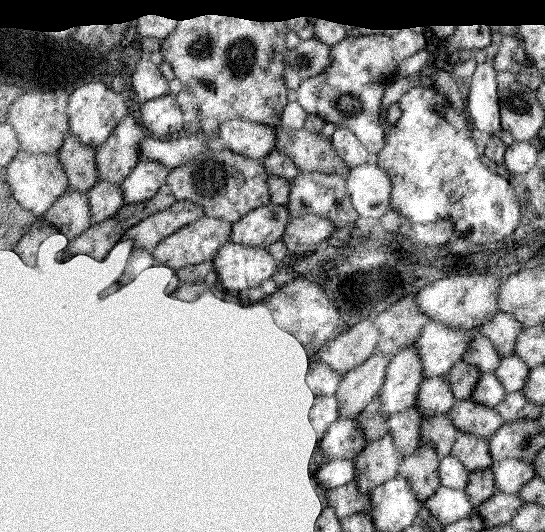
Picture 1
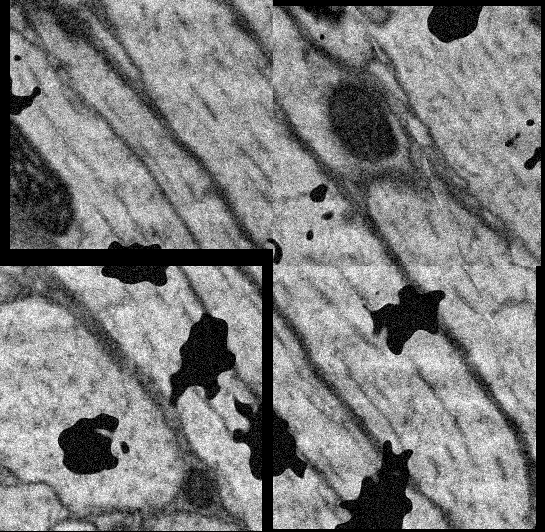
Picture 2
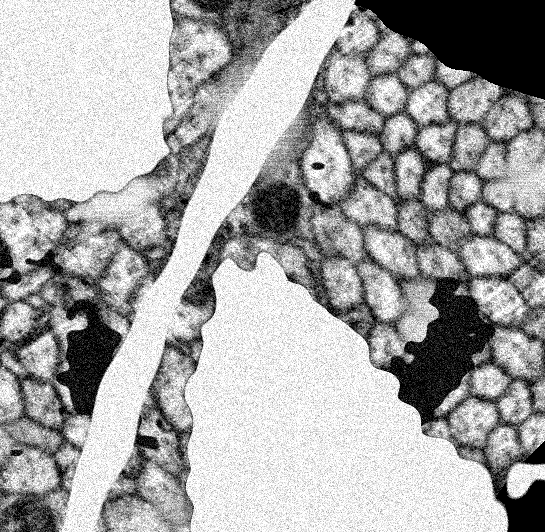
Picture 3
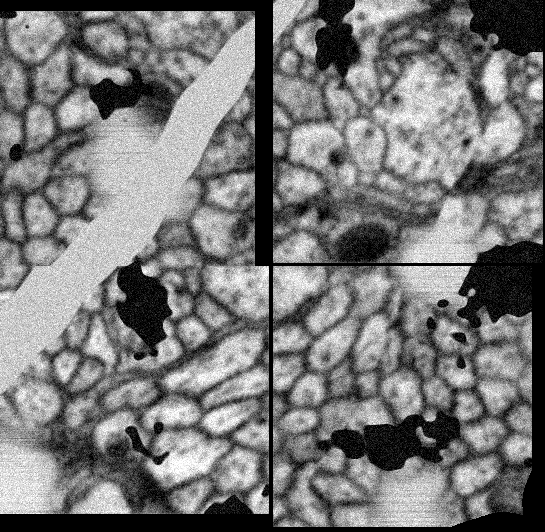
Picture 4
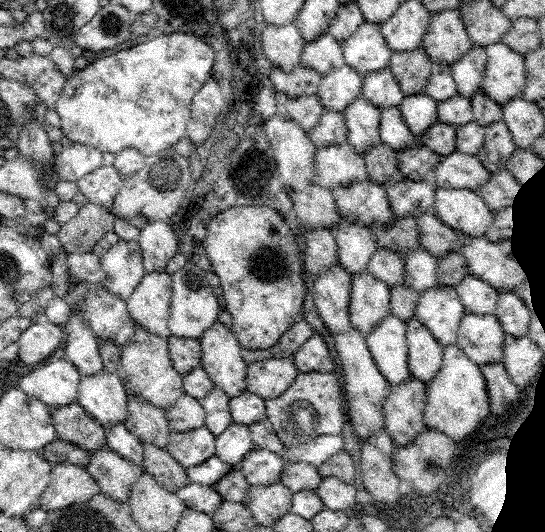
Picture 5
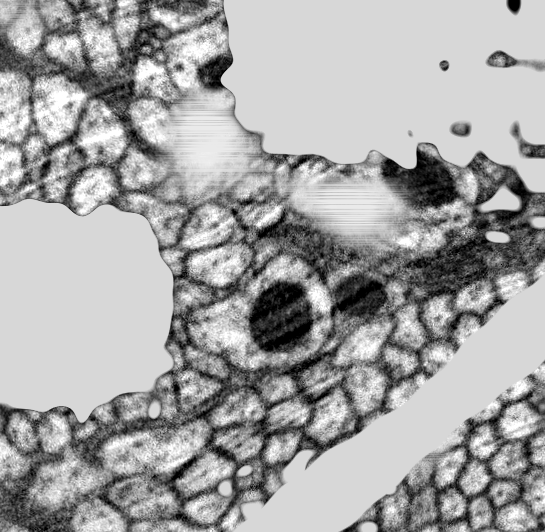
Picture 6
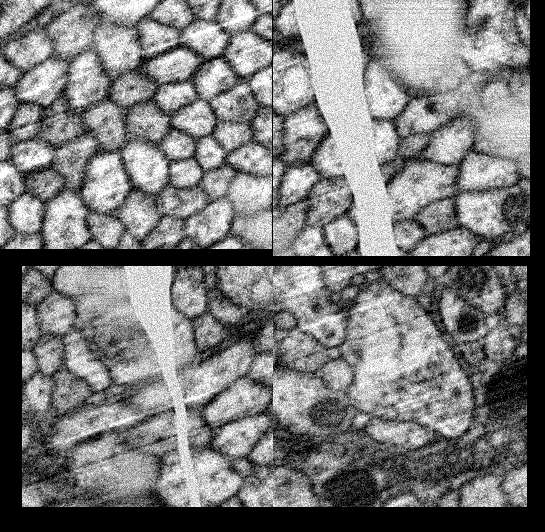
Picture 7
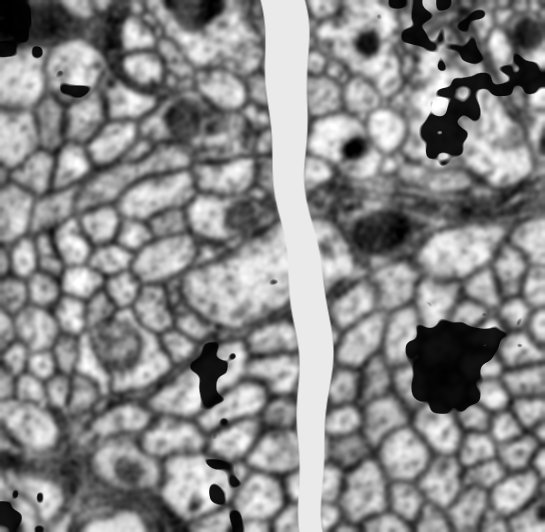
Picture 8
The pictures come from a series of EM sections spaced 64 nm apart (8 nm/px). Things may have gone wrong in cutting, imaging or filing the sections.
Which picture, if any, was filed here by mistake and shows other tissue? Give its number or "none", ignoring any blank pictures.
2

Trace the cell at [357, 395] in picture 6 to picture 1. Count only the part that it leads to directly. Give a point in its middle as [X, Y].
[440, 347]

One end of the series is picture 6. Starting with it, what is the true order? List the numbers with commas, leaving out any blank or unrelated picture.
6, 5, 7, 3, 8, 4, 1

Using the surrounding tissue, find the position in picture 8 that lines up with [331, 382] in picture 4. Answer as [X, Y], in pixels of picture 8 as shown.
[374, 372]

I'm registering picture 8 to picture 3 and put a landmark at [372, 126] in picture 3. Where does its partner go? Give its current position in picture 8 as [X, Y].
[498, 288]

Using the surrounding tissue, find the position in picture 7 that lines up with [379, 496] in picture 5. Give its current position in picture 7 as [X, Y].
[45, 437]

